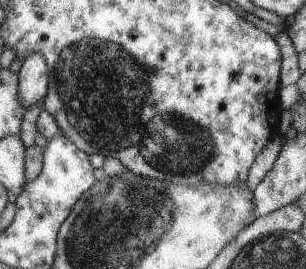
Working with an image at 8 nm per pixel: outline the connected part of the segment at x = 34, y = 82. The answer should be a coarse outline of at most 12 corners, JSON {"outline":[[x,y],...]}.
{"outline":[[43,53],[24,60],[21,97],[27,109],[46,101],[50,63]]}

